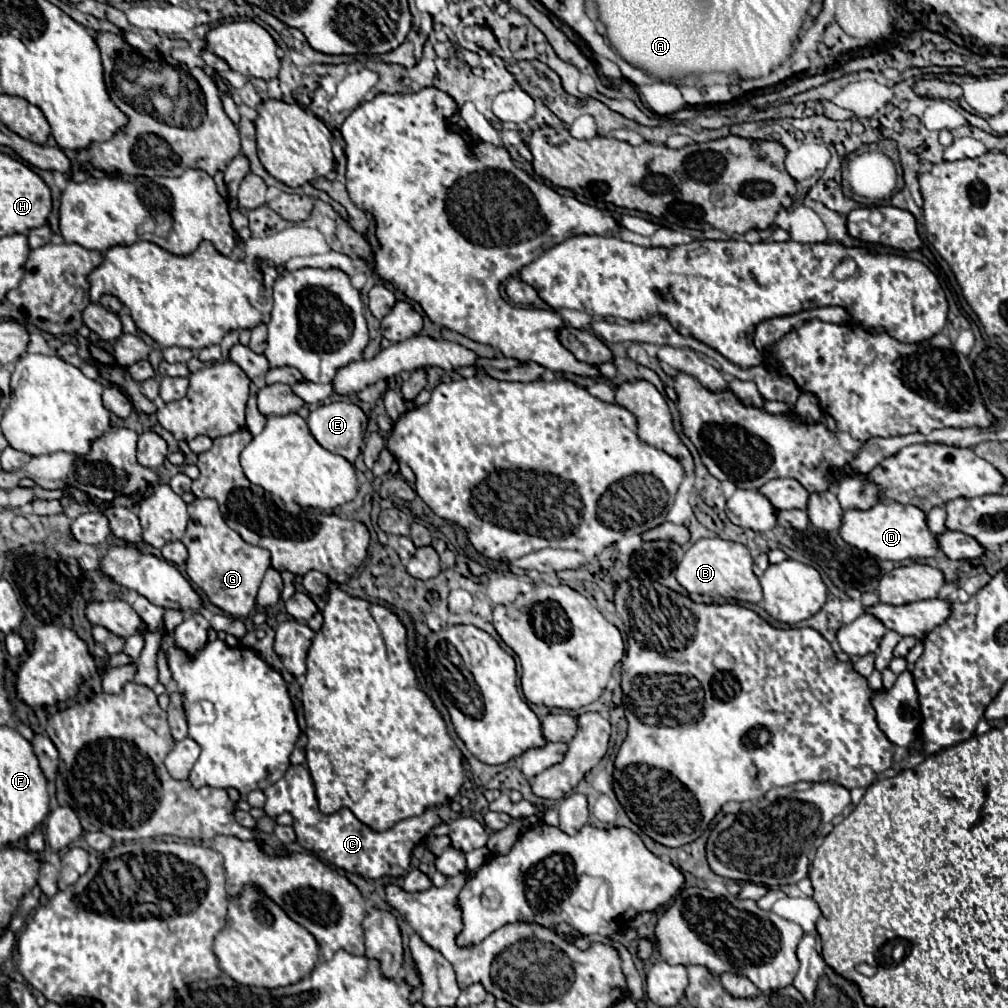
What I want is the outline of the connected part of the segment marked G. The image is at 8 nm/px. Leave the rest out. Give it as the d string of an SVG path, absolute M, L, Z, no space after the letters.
M195 498L189 504L189 524L183 536L183 544L189 550L187 558L187 576L189 580L201 588L207 600L221 608L225 614L247 618L255 612L255 596L259 592L259 584L271 566L271 556L265 548L247 544L233 528L223 520L219 506L213 498Z

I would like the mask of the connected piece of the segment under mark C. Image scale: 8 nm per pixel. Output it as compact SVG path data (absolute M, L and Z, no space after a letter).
M289 766L287 774L275 782L275 794L273 786L265 790L267 802L265 802L265 812L267 816L273 818L273 814L283 814L291 812L293 816L293 828L297 834L297 842L335 866L361 874L367 880L377 880L377 878L399 878L409 870L411 864L411 852L413 848L443 820L435 810L427 810L423 816L417 818L407 818L397 822L391 830L385 832L373 832L365 824L361 824L355 814L347 808L341 808L335 814L321 814L317 808L317 798L315 798L315 788L313 780L309 776L309 770L305 766Z

